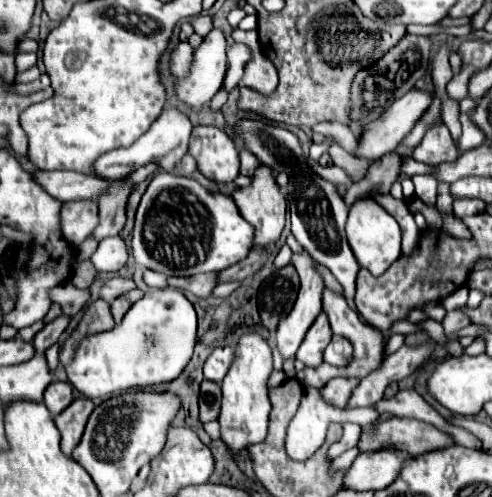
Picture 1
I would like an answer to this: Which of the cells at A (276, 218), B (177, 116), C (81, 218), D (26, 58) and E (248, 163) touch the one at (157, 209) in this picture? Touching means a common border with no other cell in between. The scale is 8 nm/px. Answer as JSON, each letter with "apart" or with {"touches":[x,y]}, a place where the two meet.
{"A":{"touches":[244,218]},"B":{"touches":[165,170]},"C":"apart","D":"apart","E":"apart"}

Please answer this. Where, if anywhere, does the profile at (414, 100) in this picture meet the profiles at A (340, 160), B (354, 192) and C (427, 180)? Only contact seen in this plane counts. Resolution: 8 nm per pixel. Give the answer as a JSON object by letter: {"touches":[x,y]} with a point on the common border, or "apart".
{"A":{"touches":[363,157]},"B":{"touches":[383,155]},"C":"apart"}

